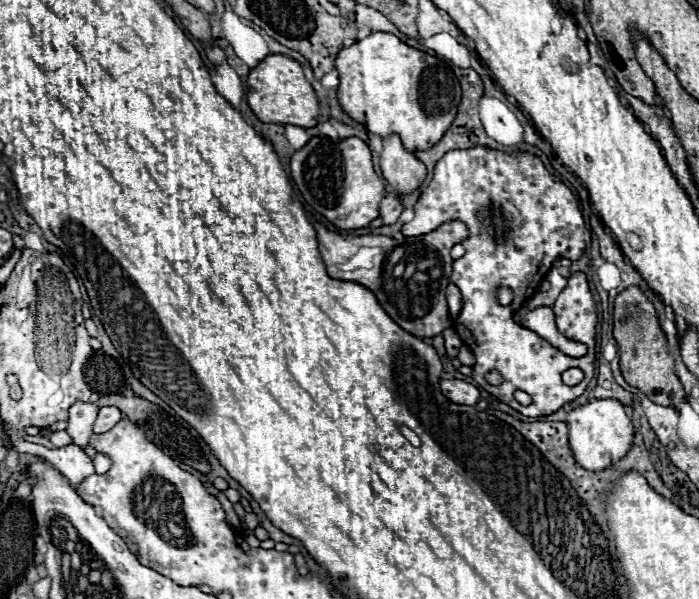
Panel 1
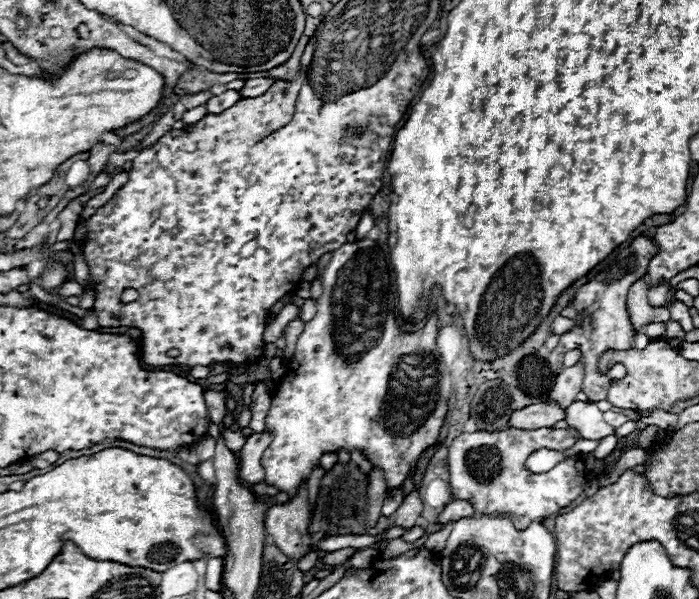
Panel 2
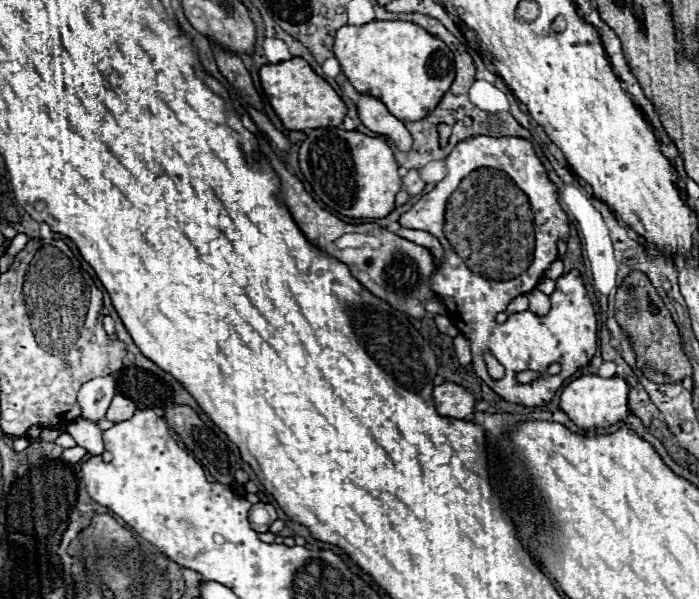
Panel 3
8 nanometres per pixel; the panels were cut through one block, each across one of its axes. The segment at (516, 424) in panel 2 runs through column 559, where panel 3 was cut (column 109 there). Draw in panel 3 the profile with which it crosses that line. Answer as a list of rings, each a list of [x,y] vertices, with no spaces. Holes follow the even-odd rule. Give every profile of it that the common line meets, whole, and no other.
[[[116,394],[110,402],[110,408],[106,412],[106,420],[110,422],[122,422],[122,420],[130,420],[130,416],[134,416],[136,412],[136,406],[132,400]]]

